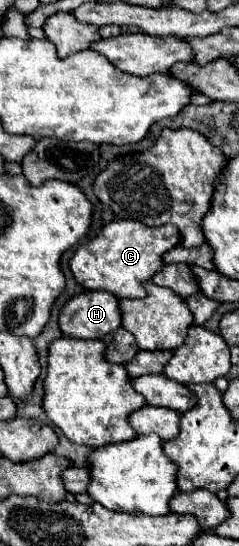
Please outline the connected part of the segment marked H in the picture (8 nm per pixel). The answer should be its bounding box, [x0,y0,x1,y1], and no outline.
[58,291,120,339]

